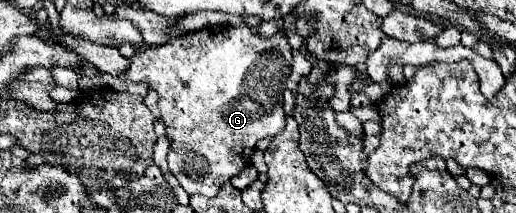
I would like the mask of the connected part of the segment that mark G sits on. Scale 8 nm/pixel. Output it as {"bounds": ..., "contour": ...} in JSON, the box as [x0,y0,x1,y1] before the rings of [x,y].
{"bounds":[126,26,292,196],"contour":[[[210,26],[198,32],[176,36],[162,46],[148,46],[144,52],[138,50],[130,60],[126,80],[146,80],[156,88],[160,96],[158,108],[162,110],[162,122],[166,124],[166,136],[172,142],[168,152],[168,166],[180,186],[190,196],[216,196],[220,184],[228,182],[250,162],[252,150],[260,138],[276,136],[284,130],[282,92],[286,90],[290,72],[292,48],[284,30],[270,38],[262,38],[250,26]]]}

